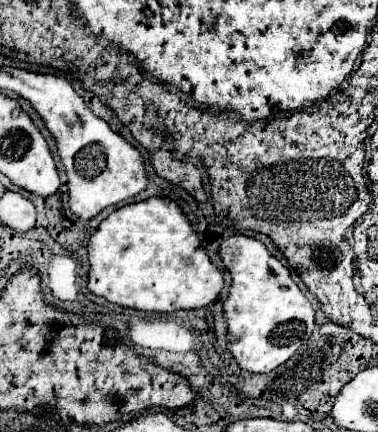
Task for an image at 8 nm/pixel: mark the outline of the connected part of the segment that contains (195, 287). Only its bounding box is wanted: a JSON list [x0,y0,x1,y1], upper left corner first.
[89,198,225,312]

